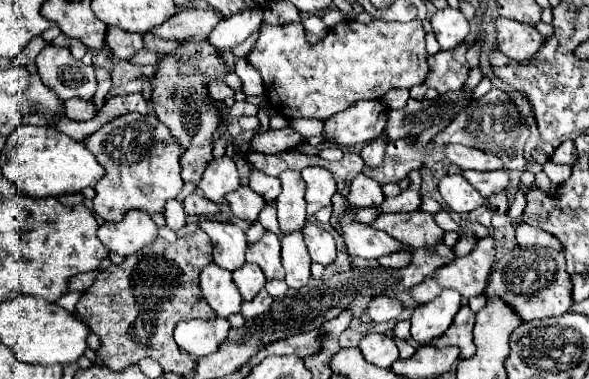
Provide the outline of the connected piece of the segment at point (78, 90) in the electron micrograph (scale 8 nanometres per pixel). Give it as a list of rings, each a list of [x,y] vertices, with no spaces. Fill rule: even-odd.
[[[45,44],[35,62],[43,84],[55,90],[61,100],[67,100],[71,96],[93,98],[97,90],[93,66],[85,66],[83,62],[75,60],[67,48]]]

